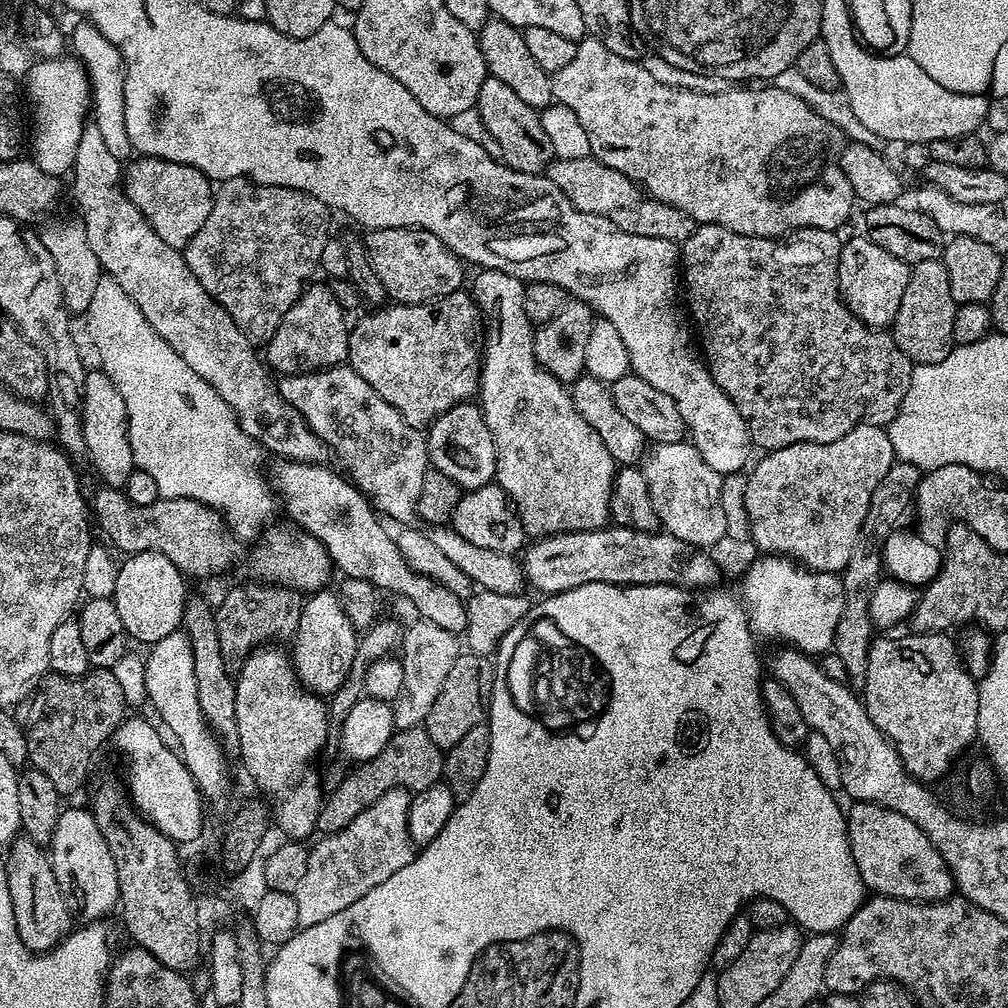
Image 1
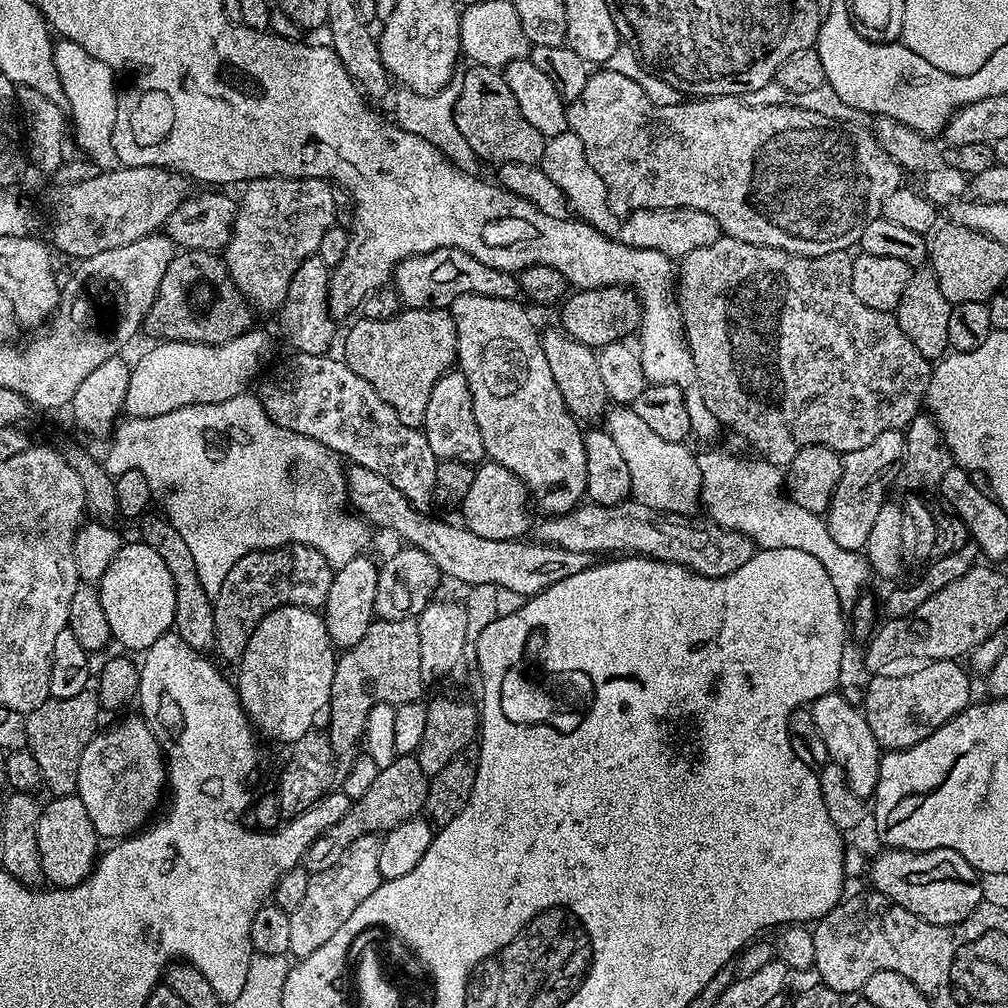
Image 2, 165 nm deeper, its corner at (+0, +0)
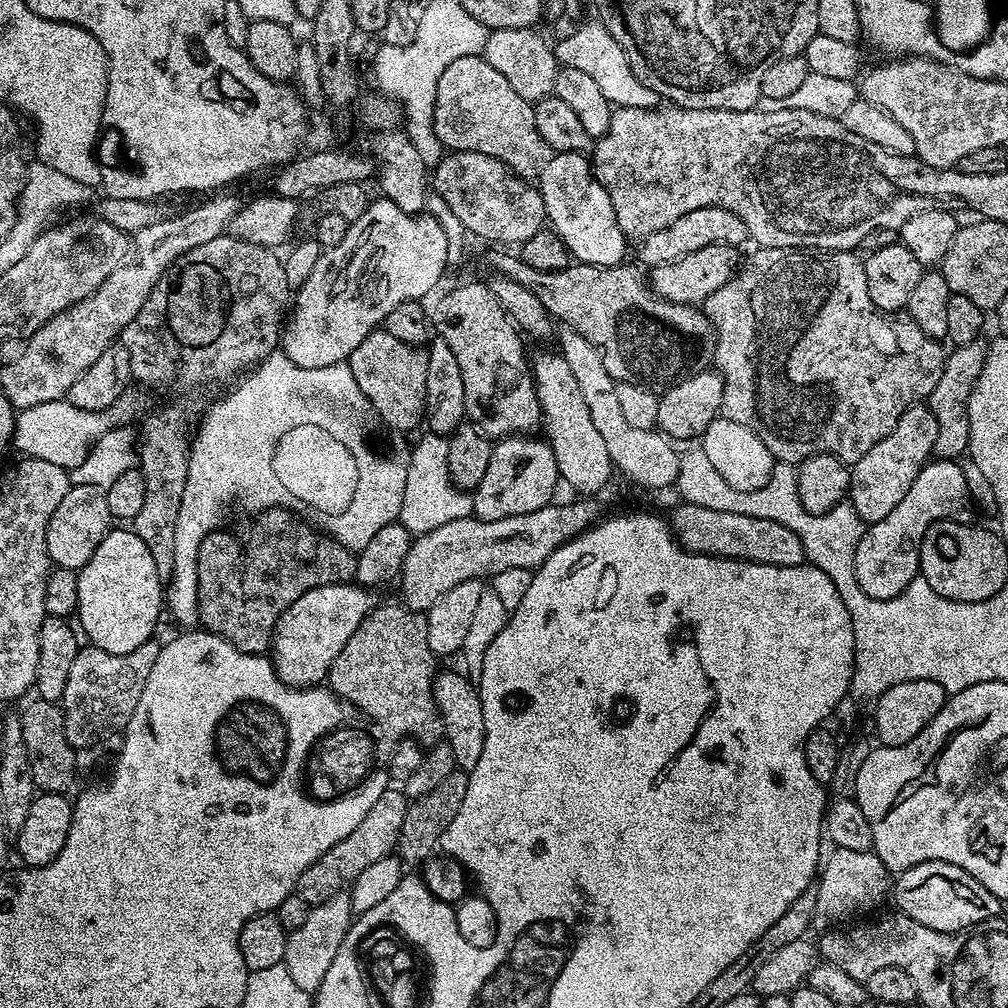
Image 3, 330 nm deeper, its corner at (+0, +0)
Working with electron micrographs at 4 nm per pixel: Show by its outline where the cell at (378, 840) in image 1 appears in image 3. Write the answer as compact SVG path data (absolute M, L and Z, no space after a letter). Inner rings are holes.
M341 894L315 905L309 911L306 922L302 922L298 930L288 933L284 965L286 970L290 970L290 978L294 978L294 983L302 986L304 992L315 994L318 986L322 986L322 978L326 978L326 970L330 970L334 963L338 946L342 946L342 938L346 938L353 919L352 901L347 895Z

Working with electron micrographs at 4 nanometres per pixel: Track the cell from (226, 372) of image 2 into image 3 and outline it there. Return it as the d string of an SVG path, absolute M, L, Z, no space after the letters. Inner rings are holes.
M135 390L123 392L118 398L118 402L114 402L114 406L110 406L101 412L82 410L78 406L71 404L67 398L55 400L54 402L41 402L38 406L21 408L16 412L16 425L12 431L12 444L14 448L20 451L19 455L21 457L30 460L54 462L54 466L62 466L63 468L71 470L82 466L83 460L86 459L86 454L90 454L90 450L98 442L98 438L102 438L102 434L106 434L112 428L123 428L131 425L133 423L132 419L134 419L136 415L139 417L141 413L145 411L145 408L143 408L144 400Z

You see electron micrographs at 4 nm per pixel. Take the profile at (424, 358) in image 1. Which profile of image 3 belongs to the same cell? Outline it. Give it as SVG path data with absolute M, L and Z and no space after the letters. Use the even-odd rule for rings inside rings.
M383 330L371 332L362 342L358 342L358 350L354 350L347 358L350 374L354 374L354 382L358 382L358 390L365 401L372 403L374 411L388 428L396 432L412 432L424 424L424 407L426 406L426 362L427 351L423 347L400 342Z

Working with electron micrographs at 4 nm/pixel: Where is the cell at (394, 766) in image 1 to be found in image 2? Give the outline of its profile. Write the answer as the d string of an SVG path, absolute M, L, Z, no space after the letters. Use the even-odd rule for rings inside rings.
M397 755L390 766L379 769L377 776L368 784L368 789L359 797L353 799L352 804L346 810L346 814L330 830L326 830L321 836L308 847L302 867L309 872L321 872L330 870L338 858L350 846L350 842L358 842L363 836L375 836L383 834L394 826L406 822L410 818L421 815L424 812L424 803L428 793L428 782L430 777L418 766L415 755Z

